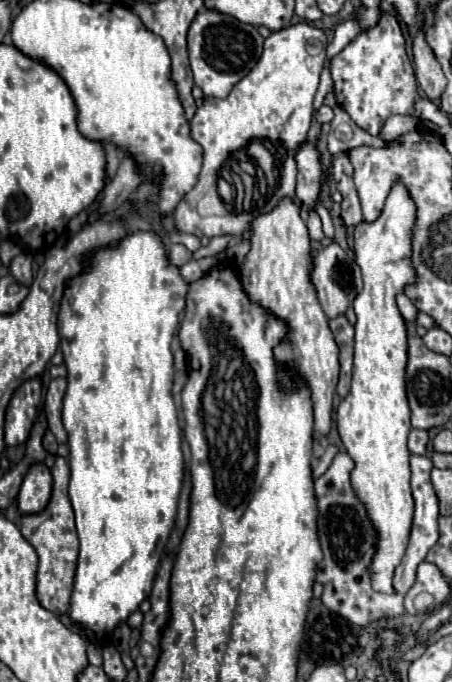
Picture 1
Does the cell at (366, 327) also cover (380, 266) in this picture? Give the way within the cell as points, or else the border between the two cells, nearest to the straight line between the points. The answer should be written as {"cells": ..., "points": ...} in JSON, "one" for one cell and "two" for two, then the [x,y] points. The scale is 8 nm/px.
{"cells":"one","points":[[365,293]]}

